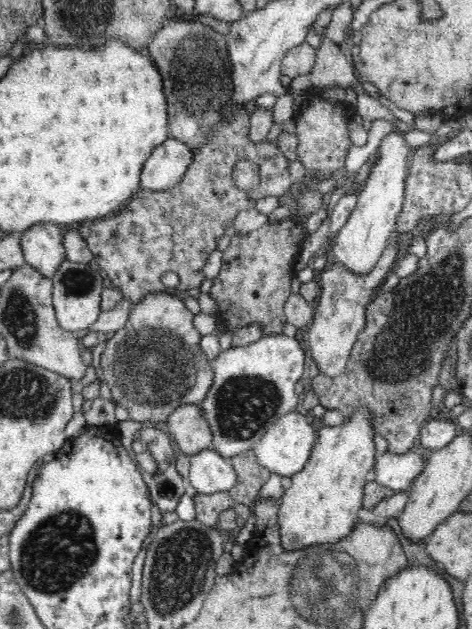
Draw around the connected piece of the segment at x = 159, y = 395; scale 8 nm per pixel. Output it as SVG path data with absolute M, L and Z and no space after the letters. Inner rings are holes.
M164 292L149 293L131 306L128 321L123 328L109 335L106 343L96 352L101 381L108 384L111 400L121 405L129 414L129 420L140 422L166 422L180 405L200 405L212 387L213 372L208 365L210 358L201 350L201 333L193 326L193 313L184 302Z

